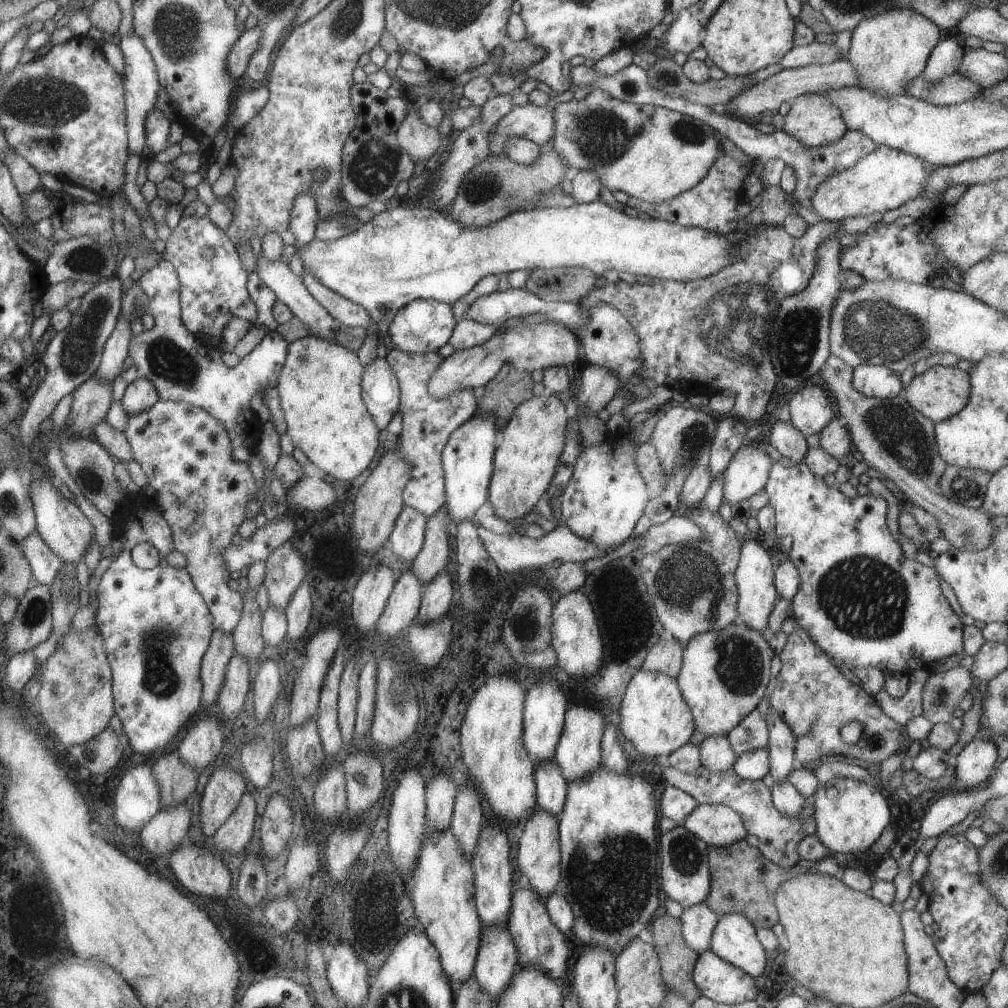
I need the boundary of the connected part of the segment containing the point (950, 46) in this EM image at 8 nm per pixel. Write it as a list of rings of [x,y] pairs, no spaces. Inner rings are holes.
[[[949,36],[938,41],[922,70],[924,79],[933,84],[940,78],[955,73],[963,53],[954,37]]]

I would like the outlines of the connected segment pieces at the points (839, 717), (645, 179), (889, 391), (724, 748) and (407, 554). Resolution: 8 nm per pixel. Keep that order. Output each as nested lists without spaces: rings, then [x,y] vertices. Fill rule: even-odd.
[[[797,624],[786,635],[783,650],[776,658],[774,675],[775,687],[769,694],[769,707],[775,709],[775,712],[781,716],[795,737],[794,755],[797,766],[808,767],[823,754],[841,754],[844,759],[849,757],[850,761],[859,759],[863,762],[880,763],[904,747],[909,748],[909,744],[913,744],[905,732],[905,726],[891,720],[889,716],[885,716],[883,710],[877,706],[875,698],[861,689],[861,686],[854,686],[843,678],[838,667],[814,644],[806,630]],[[851,721],[859,722],[862,730],[857,742],[847,744],[839,737],[839,730],[844,724]]]
[[[595,89],[581,100],[559,103],[551,109],[554,133],[551,146],[563,157],[572,172],[593,171],[602,186],[619,190],[642,201],[660,203],[695,186],[721,154],[715,131],[699,119],[663,107],[626,103]]]
[[[883,365],[852,367],[852,387],[866,397],[886,399],[902,394],[899,375]]]
[[[709,735],[701,741],[700,764],[711,772],[721,772],[732,768],[736,761],[734,750],[726,735]]]
[[[403,505],[395,519],[387,545],[403,560],[414,559],[422,547],[428,518],[414,508]]]

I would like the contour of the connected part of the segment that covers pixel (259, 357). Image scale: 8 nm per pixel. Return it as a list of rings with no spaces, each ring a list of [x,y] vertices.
[[[161,258],[139,279],[141,290],[149,301],[149,313],[154,325],[142,334],[133,337],[128,346],[128,356],[136,367],[137,377],[146,378],[158,392],[159,399],[183,401],[206,410],[226,428],[232,455],[248,464],[249,456],[256,450],[261,432],[261,423],[249,407],[253,394],[263,396],[267,386],[275,387],[281,372],[288,342],[273,325],[253,350],[243,356],[234,367],[227,367],[220,356],[219,345],[197,340],[197,337],[182,325],[180,315],[179,281],[170,262]]]

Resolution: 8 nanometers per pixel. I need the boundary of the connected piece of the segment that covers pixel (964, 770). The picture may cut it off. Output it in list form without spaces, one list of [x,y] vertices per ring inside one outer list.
[[[975,737],[952,762],[955,790],[969,790],[985,783],[997,758],[997,746],[990,739]]]

